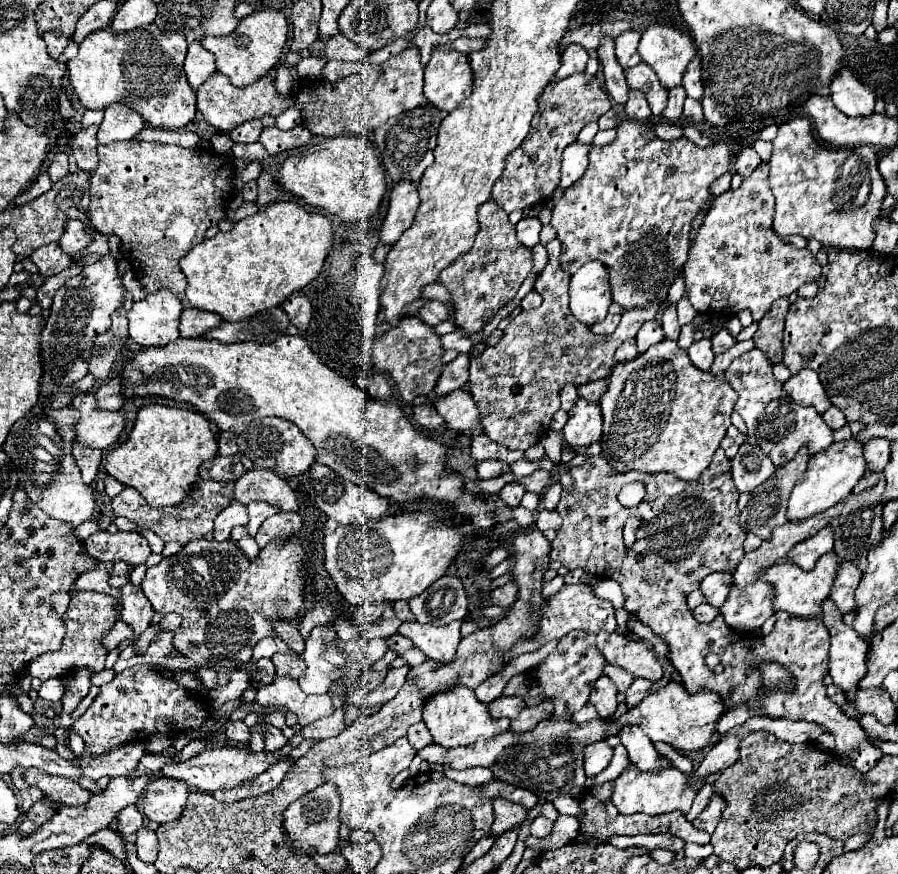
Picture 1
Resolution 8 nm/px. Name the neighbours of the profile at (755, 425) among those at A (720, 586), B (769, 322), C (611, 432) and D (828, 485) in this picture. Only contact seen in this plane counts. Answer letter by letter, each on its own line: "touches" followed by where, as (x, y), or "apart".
A: apart
B: touches (764, 354)
C: touches (732, 388)
D: touches (821, 450)

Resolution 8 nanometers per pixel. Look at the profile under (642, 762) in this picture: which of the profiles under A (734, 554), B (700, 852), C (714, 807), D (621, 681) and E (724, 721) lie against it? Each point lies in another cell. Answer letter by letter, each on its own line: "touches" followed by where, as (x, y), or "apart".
A: touches (643, 729)
B: apart
C: apart
D: apart
E: apart

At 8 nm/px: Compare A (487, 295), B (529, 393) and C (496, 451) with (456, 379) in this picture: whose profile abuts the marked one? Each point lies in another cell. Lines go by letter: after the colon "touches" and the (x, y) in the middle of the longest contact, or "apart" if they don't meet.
A: apart
B: touches (468, 372)
C: apart

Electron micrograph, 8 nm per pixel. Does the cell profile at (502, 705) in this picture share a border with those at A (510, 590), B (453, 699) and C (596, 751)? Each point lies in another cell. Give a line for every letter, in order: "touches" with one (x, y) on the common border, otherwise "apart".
A: apart
B: touches (493, 716)
C: apart

